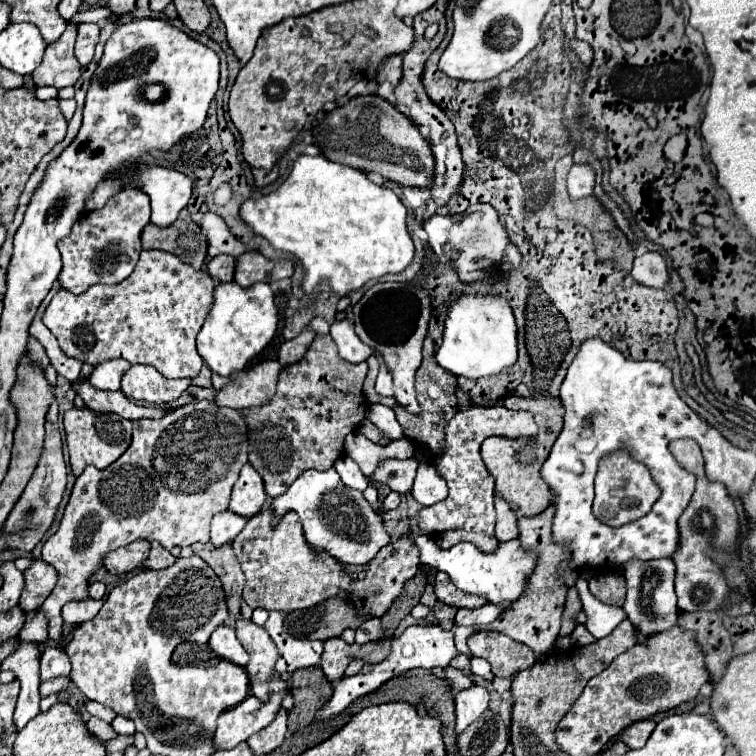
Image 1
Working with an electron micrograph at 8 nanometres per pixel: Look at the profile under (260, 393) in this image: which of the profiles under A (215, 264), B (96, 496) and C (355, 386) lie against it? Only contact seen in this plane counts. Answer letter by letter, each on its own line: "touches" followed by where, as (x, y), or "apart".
A: apart
B: touches (225, 406)
C: touches (270, 395)

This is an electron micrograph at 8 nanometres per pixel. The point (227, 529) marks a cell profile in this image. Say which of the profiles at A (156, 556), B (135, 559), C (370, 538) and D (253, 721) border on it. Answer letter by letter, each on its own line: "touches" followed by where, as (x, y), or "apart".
A: apart
B: apart
C: apart
D: apart

